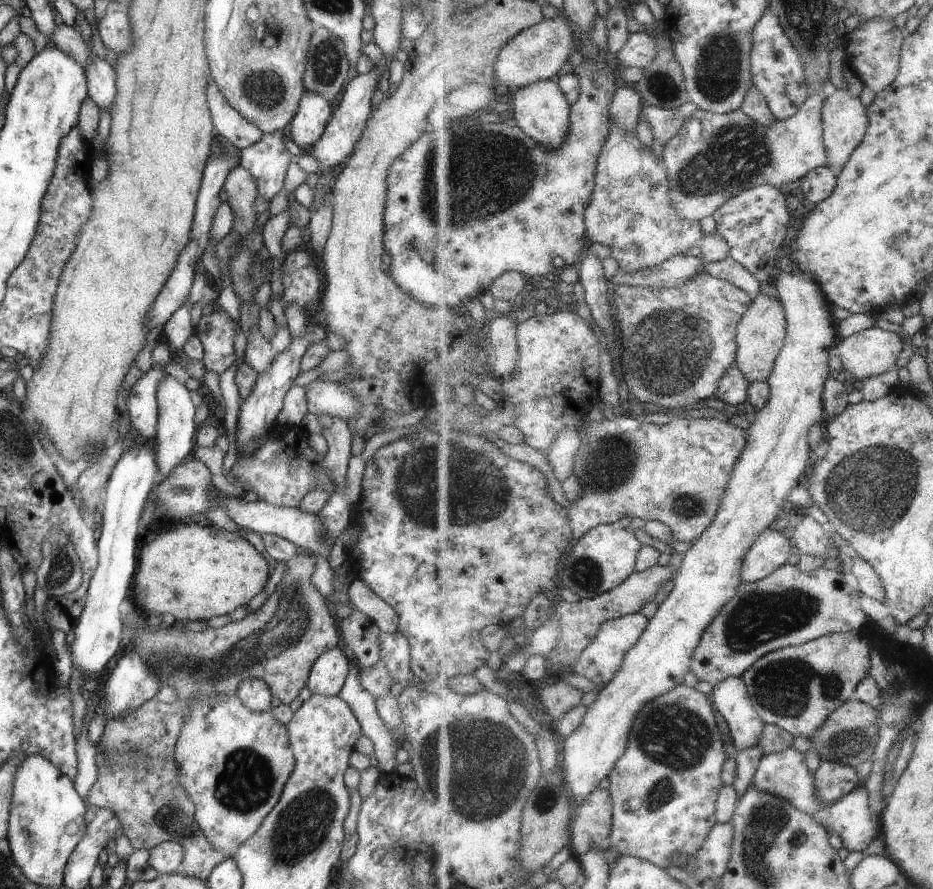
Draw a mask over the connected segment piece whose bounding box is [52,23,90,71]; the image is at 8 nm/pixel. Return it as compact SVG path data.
M64 23L57 25L52 32L54 46L72 58L84 71L88 67L90 43L83 40L77 31Z

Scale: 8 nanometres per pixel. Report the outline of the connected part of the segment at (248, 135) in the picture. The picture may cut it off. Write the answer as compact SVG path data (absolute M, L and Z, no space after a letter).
M210 76L206 86L206 101L215 134L223 136L225 142L235 149L251 146L262 137L262 132L254 124L231 108Z

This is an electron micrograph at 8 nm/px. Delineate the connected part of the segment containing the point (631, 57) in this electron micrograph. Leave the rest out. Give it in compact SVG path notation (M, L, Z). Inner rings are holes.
M632 33L628 43L618 55L625 67L647 68L658 55L658 40L649 33Z

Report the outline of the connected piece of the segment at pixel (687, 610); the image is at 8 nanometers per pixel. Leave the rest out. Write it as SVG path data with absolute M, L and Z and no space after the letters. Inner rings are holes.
M789 264L779 268L776 278L776 288L780 301L784 305L788 318L788 336L784 349L777 357L772 376L768 378L771 387L770 399L764 409L758 409L755 420L747 429L748 441L742 450L742 455L736 462L732 476L724 490L723 501L720 502L719 514L715 522L694 542L694 545L682 556L682 563L677 570L674 586L668 597L659 605L654 616L649 620L641 638L629 649L621 668L615 673L613 680L607 683L593 703L590 704L582 725L573 734L561 741L559 761L564 768L567 788L570 795L583 802L603 778L615 768L619 759L625 754L630 734L641 708L648 702L679 686L690 672L692 660L697 647L701 644L709 625L717 618L721 609L733 598L740 589L742 566L745 555L752 549L755 541L763 534L777 518L786 513L789 507L789 496L793 488L799 484L801 474L807 468L807 462L814 459L809 448L809 433L816 426L823 426L827 421L826 410L823 410L823 390L829 378L829 360L831 350L837 346L835 320L826 296L821 287L799 270L797 264Z

